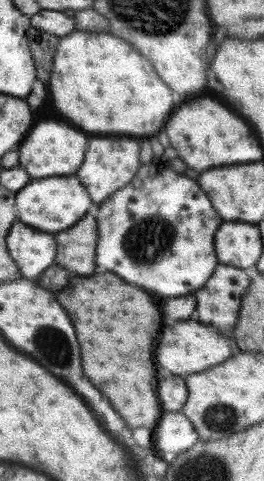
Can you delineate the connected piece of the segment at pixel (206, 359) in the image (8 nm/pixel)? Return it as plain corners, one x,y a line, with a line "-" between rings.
192,318
180,321
174,327
164,327
160,331
154,349
154,365
185,379
187,375
200,373
222,363
235,352
237,350
232,337
220,335
212,327

